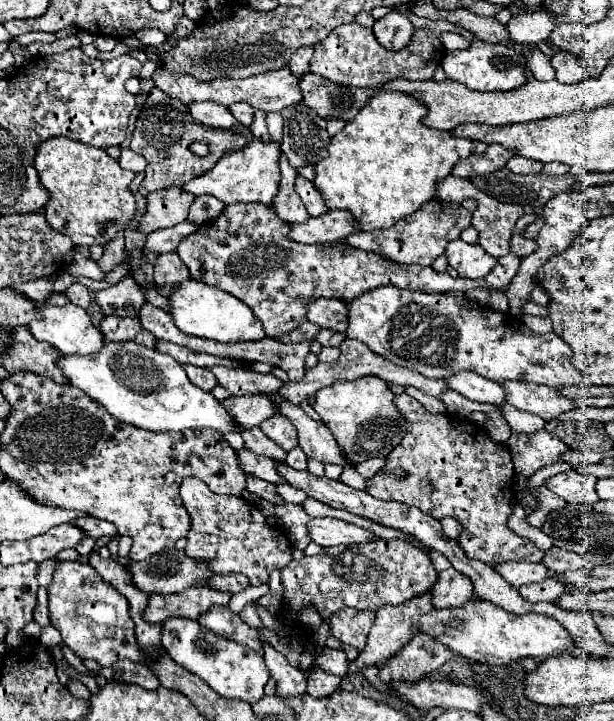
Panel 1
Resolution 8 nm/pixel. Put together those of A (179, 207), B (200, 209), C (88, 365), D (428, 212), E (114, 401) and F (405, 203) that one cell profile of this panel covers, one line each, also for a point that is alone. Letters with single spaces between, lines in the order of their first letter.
A
B
C E
D
F

